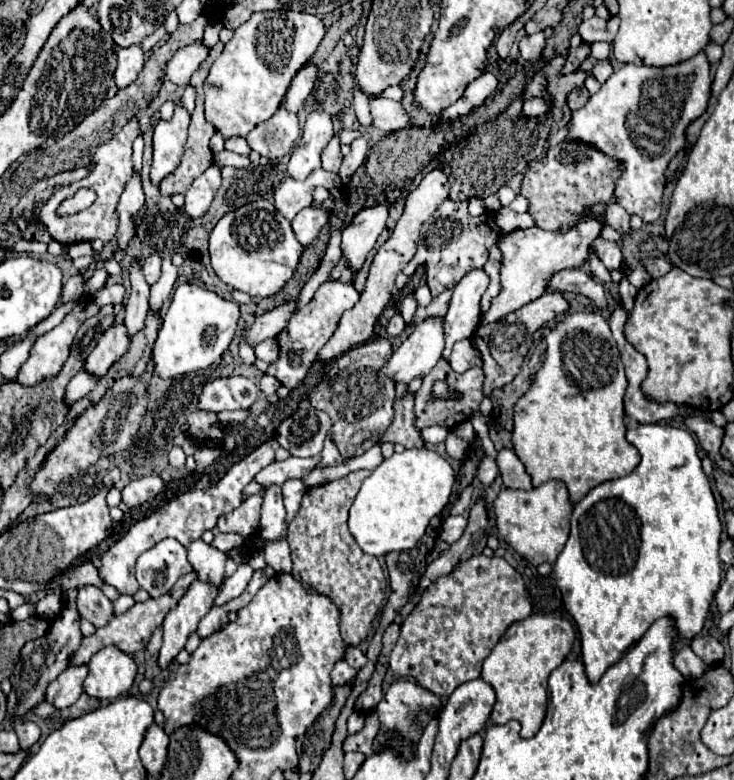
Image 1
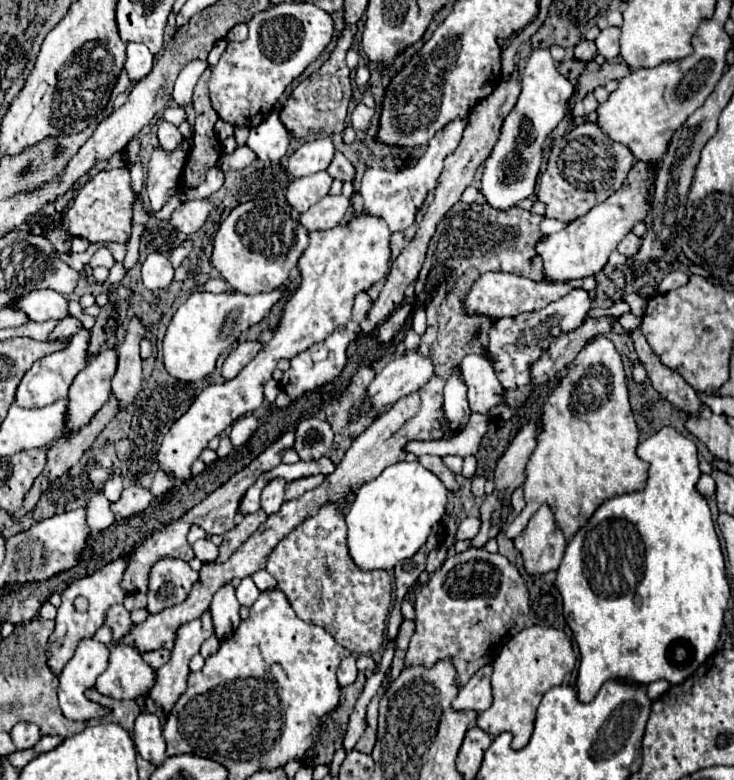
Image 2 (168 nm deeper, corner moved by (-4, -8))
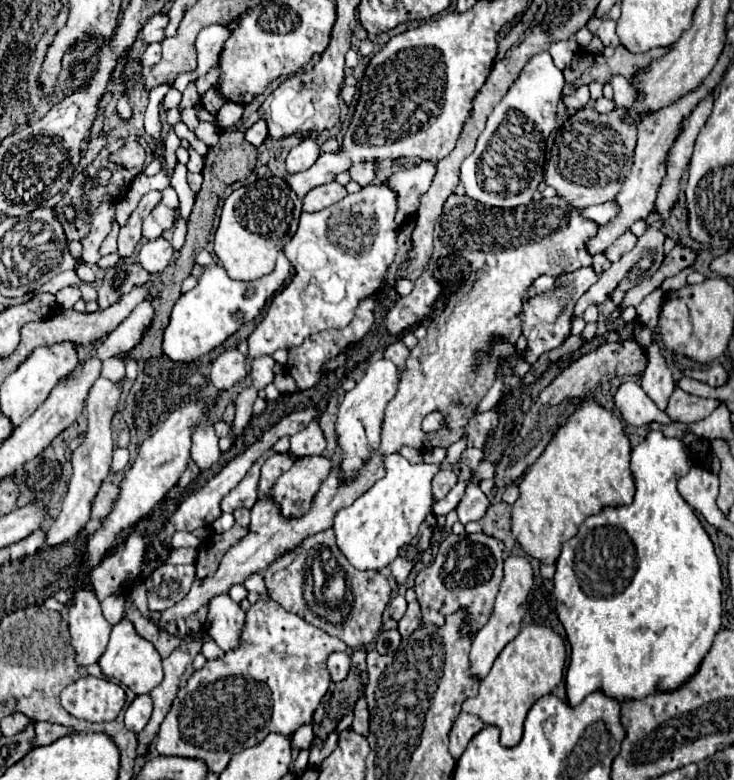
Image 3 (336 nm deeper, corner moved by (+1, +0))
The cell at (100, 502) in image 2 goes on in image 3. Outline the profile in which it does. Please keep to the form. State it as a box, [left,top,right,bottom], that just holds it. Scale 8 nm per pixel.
[46,379,122,547]

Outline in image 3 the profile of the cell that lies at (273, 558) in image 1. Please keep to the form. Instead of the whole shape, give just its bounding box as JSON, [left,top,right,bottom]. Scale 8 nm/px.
[270,455,332,517]

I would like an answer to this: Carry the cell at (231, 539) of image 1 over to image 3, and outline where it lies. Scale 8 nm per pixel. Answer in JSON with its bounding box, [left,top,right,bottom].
[170,531,200,547]

